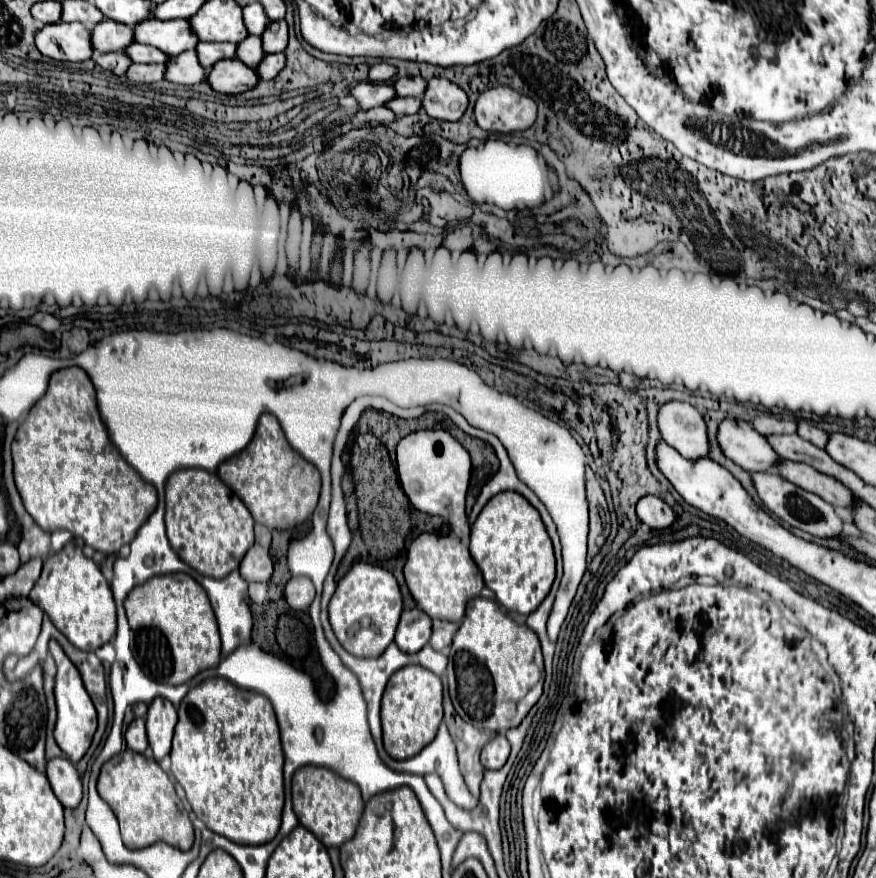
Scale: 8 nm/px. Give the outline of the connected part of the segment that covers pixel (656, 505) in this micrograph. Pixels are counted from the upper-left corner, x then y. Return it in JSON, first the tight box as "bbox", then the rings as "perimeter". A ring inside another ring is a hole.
{"bbox":[636,496,676,528],"perimeter":[[[644,496],[636,506],[638,518],[650,528],[668,528],[676,520],[676,512],[658,496]]]}

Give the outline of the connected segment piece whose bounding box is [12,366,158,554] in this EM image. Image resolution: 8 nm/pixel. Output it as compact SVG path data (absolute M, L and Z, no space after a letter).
M78 368L52 374L48 392L34 404L12 442L14 480L30 516L44 530L70 530L98 552L116 554L156 510L156 488L116 450L98 414L90 376Z

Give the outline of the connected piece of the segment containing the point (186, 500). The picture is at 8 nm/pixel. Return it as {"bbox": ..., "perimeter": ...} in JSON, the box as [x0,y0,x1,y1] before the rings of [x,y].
{"bbox":[166,468,254,578],"perimeter":[[[186,468],[174,472],[166,482],[166,534],[174,552],[186,564],[204,576],[224,578],[240,566],[246,550],[254,544],[254,520],[244,502],[220,480],[218,474],[202,468]]]}

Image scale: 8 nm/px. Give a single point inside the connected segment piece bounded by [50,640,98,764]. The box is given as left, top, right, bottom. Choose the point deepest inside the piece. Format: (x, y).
(76, 724)

